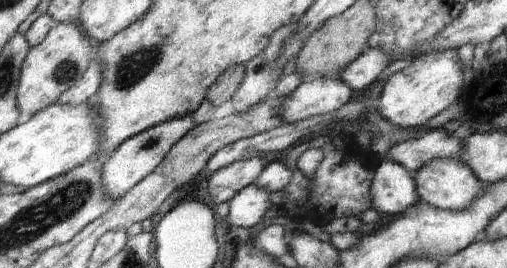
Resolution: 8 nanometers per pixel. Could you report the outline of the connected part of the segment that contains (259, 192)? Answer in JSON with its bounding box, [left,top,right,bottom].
[226,184,271,228]

